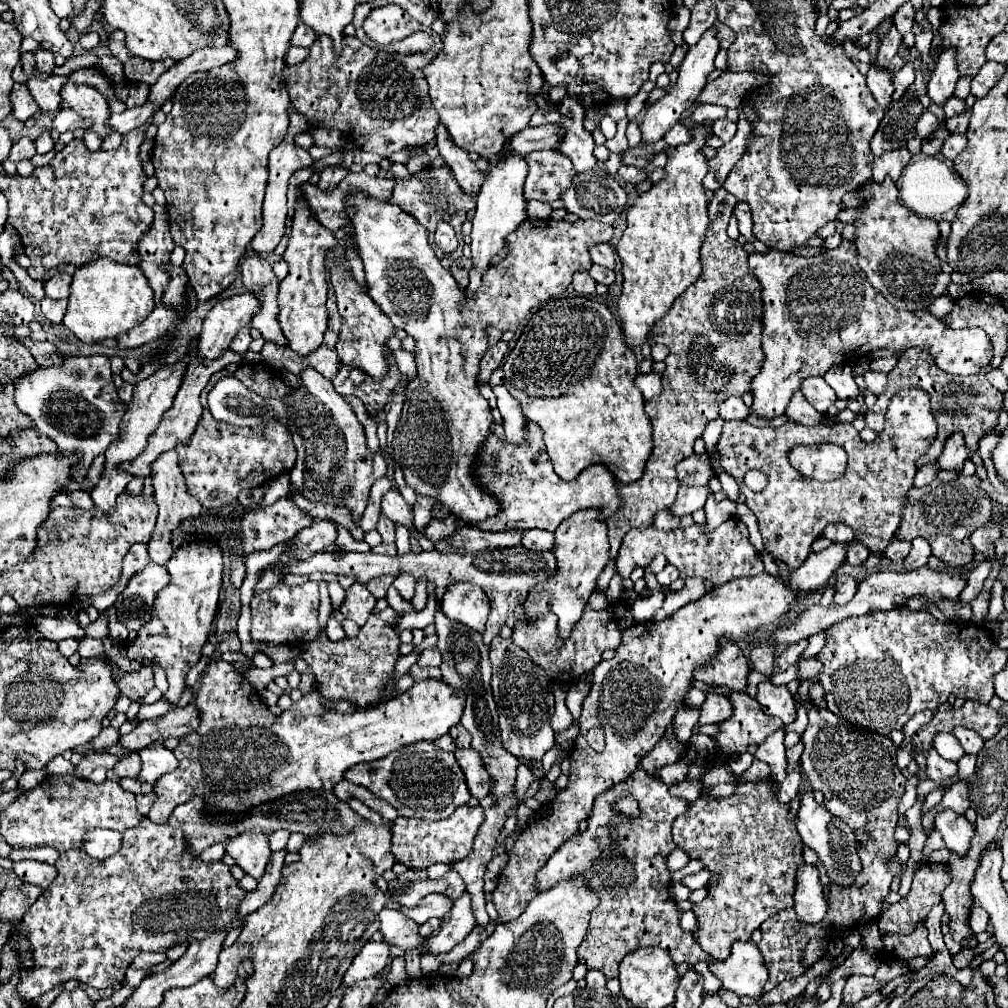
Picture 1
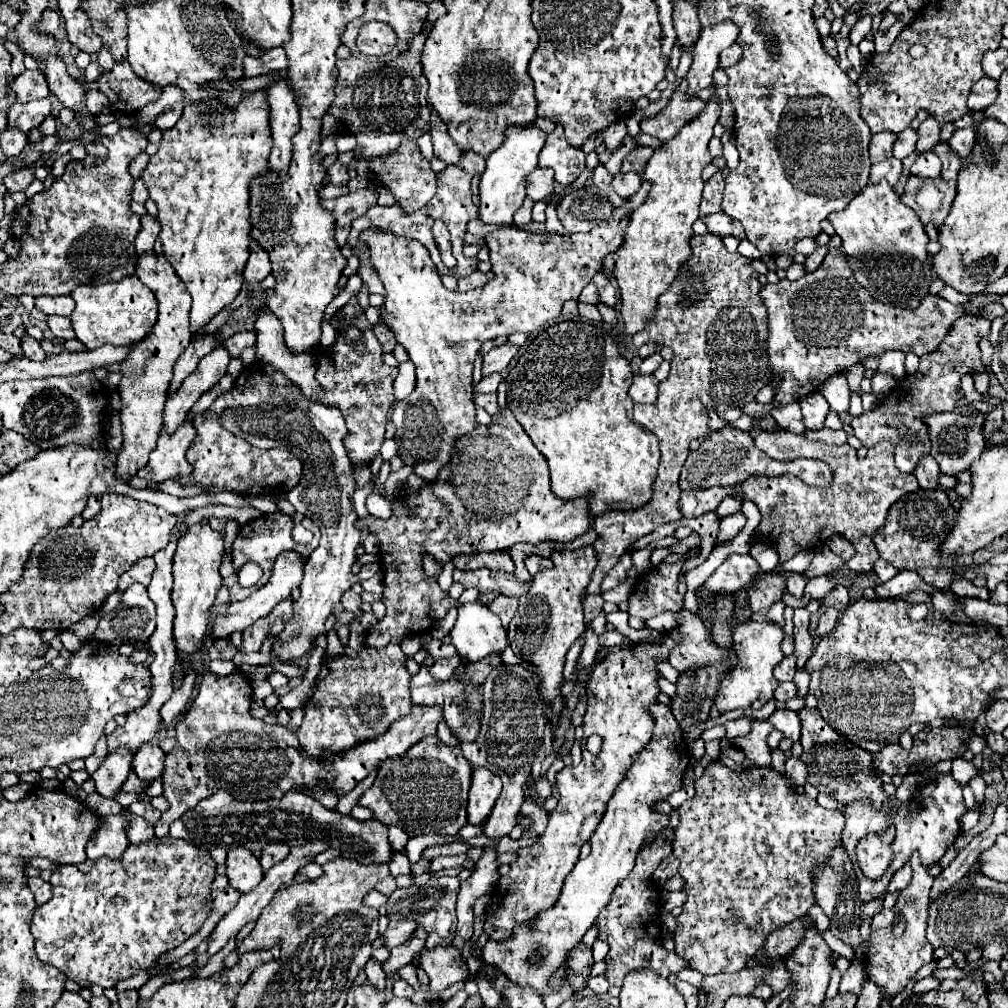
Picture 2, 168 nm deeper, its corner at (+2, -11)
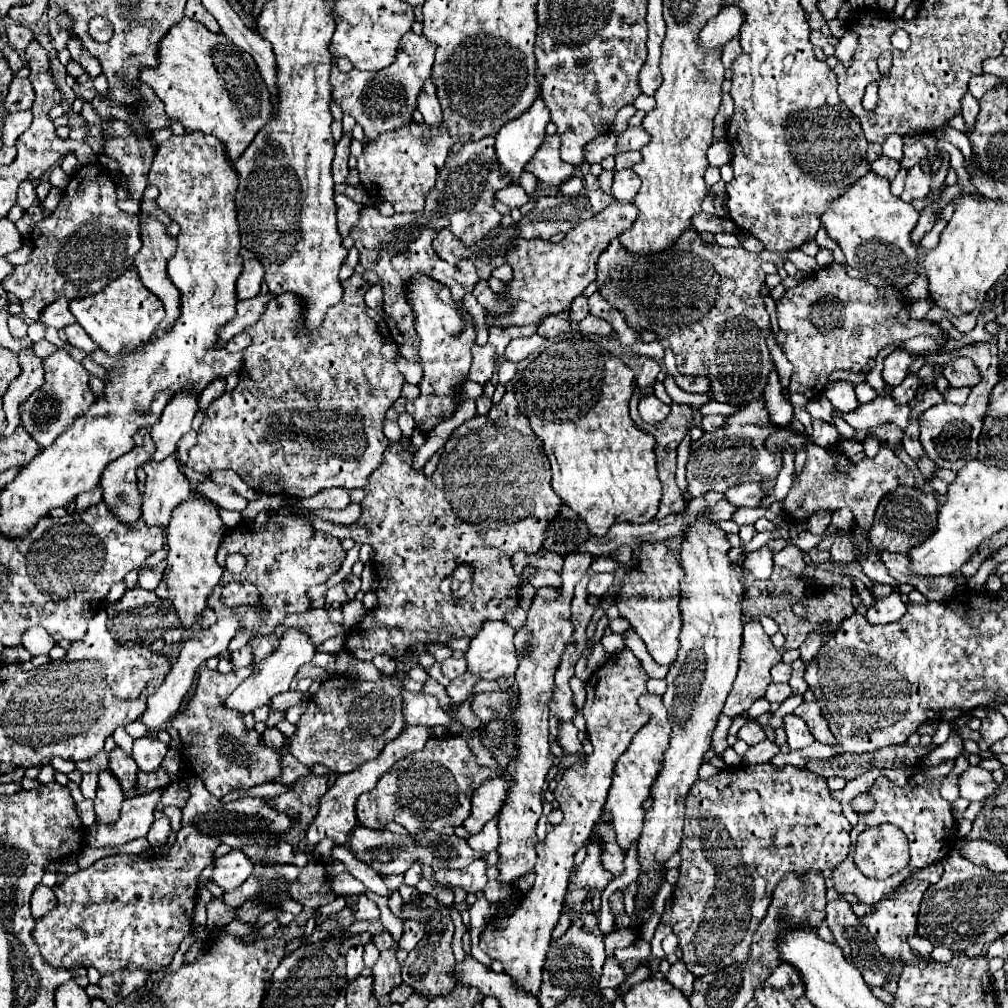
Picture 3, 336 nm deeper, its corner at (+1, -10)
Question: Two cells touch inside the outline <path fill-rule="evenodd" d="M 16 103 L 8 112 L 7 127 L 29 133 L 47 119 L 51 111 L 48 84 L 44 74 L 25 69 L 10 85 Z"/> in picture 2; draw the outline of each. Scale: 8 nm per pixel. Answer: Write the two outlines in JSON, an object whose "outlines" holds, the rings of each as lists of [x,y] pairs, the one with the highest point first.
{"outlines":[[[[25,69],[23,73],[17,75],[10,85],[10,90],[14,92],[16,103],[20,104],[50,95],[45,76],[38,69]]],[[[49,97],[32,100],[28,103],[15,103],[8,112],[7,127],[29,133],[29,130],[39,127],[47,119],[51,111]]]]}

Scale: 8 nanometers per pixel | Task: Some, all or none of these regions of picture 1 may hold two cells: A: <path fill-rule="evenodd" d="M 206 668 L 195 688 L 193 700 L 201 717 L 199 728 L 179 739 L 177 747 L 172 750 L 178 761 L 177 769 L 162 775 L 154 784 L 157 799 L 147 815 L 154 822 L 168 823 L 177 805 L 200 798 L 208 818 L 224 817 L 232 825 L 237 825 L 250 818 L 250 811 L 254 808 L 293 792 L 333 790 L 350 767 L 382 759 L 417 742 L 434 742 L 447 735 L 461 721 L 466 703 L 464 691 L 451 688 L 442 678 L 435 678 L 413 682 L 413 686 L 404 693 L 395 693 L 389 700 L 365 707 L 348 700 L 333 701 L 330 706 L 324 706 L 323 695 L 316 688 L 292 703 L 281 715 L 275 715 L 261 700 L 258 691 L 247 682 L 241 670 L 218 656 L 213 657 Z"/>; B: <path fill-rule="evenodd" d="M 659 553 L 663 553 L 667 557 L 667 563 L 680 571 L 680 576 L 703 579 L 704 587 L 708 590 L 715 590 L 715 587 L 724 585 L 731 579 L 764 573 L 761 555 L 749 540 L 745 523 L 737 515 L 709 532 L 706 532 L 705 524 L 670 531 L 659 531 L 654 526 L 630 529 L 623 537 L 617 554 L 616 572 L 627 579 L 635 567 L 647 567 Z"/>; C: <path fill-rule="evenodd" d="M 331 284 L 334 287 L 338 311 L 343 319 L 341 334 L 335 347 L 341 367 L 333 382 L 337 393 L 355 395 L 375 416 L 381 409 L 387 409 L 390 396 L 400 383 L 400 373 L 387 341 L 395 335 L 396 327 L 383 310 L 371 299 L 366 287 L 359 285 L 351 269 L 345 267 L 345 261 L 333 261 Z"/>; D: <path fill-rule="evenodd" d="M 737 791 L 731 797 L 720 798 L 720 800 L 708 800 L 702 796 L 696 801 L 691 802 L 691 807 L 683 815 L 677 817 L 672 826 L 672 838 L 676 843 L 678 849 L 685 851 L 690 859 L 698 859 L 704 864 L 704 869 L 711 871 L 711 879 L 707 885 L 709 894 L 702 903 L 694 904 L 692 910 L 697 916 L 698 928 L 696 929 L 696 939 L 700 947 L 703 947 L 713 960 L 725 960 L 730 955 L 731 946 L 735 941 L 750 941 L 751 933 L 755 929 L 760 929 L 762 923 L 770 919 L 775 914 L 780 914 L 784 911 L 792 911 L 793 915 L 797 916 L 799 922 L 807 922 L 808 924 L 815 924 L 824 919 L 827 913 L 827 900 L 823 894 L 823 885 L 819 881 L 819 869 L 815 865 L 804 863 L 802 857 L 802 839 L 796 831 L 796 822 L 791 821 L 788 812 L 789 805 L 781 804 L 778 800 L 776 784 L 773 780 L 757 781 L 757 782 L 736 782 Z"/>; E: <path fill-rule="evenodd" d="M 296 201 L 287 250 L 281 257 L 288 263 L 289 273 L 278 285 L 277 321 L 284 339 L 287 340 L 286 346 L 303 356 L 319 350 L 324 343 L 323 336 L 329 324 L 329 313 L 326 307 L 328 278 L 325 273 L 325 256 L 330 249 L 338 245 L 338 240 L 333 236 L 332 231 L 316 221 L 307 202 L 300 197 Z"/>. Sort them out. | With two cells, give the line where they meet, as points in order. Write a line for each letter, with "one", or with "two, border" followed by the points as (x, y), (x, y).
A: one
B: one
C: two, border (390, 353), (387, 355), (389, 370), (380, 380), (375, 380), (355, 366), (341, 364)
D: two, border (802, 861), (794, 869), (792, 910)
E: one

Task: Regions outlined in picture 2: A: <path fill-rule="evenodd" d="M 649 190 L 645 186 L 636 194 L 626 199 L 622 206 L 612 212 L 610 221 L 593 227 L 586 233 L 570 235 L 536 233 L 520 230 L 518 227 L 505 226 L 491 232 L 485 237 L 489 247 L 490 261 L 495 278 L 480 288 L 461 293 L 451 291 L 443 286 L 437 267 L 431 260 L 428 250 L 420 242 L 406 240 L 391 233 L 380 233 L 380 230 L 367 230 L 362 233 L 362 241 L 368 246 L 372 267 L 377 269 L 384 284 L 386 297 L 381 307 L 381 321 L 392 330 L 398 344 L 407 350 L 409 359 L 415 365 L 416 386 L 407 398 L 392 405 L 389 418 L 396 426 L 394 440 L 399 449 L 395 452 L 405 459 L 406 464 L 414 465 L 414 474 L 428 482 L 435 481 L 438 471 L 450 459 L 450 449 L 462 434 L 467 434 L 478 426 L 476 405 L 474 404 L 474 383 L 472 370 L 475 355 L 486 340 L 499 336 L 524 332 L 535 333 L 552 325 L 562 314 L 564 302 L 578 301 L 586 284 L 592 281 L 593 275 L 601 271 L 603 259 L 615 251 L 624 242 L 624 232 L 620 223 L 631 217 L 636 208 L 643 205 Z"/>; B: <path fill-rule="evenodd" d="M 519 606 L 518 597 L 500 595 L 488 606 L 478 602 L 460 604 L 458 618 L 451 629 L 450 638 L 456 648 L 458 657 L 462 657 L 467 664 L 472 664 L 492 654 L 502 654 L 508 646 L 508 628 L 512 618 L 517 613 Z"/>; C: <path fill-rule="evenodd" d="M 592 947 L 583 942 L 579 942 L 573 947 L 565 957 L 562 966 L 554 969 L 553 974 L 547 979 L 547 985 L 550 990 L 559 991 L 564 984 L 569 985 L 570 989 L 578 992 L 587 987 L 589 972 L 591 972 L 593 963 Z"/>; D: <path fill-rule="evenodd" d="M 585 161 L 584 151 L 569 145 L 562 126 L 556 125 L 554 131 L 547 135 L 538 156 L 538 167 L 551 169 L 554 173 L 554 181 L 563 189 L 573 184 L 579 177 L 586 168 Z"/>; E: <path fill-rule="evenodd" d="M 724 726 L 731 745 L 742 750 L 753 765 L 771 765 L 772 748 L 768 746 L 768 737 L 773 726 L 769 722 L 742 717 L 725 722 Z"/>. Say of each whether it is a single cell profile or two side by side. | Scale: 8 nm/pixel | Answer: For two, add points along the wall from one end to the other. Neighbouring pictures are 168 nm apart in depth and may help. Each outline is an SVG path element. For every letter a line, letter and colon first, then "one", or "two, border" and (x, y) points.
A: one
B: two, border (487, 607), (497, 616), (505, 630)
C: one
D: one
E: two, border (752, 720), (749, 733), (744, 736), (734, 737), (730, 741)

